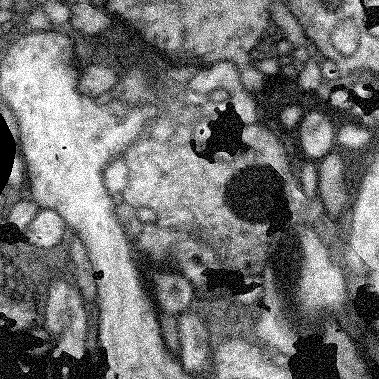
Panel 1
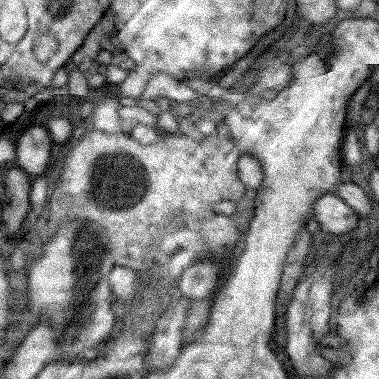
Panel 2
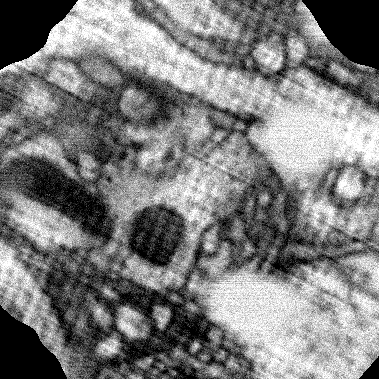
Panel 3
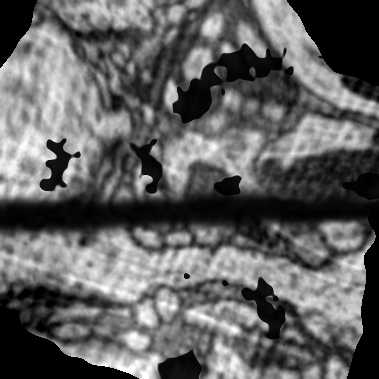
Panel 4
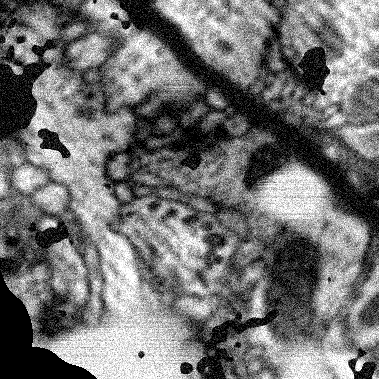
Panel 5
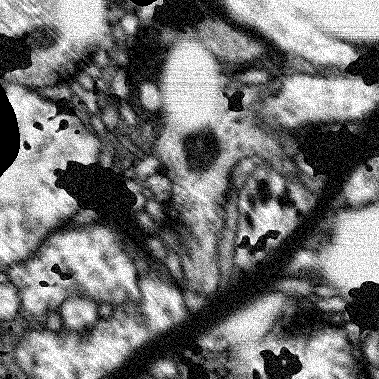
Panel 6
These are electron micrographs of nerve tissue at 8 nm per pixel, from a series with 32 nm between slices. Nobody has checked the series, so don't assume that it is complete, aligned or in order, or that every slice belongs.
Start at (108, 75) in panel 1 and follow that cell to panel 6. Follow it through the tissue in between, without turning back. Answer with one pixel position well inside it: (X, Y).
(78, 314)

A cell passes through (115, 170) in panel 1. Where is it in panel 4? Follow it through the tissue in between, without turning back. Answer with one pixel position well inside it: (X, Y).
(150, 238)

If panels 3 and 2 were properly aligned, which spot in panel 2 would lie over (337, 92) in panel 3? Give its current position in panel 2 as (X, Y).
(333, 137)

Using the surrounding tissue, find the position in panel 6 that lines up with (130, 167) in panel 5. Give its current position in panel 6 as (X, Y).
(198, 294)

